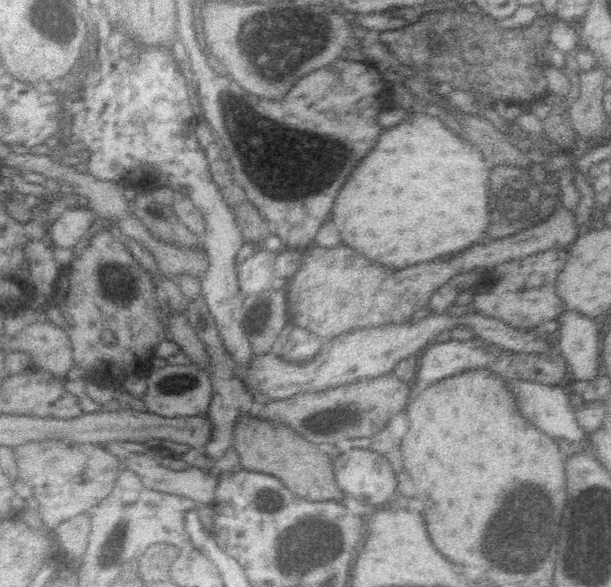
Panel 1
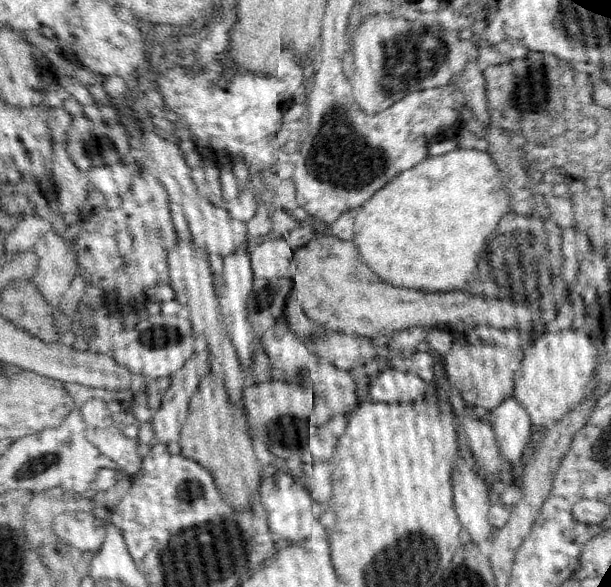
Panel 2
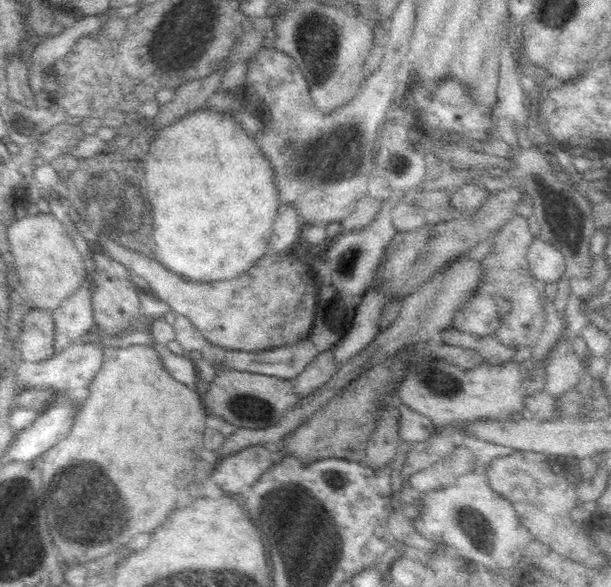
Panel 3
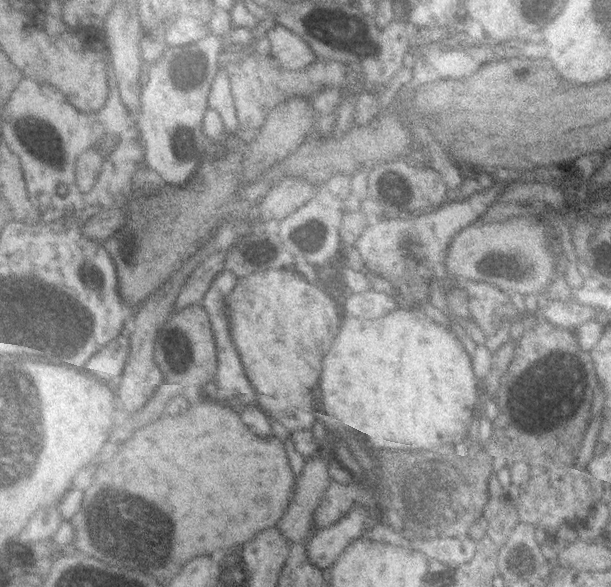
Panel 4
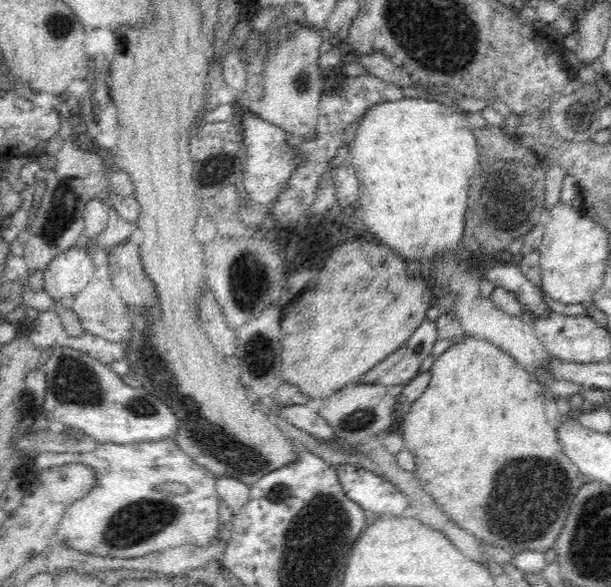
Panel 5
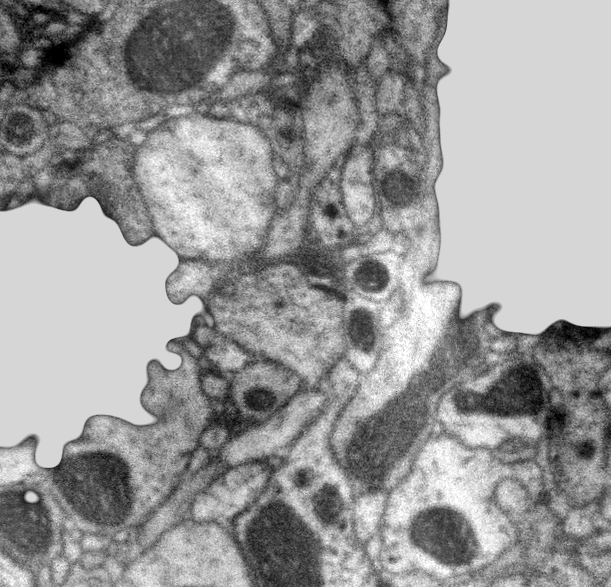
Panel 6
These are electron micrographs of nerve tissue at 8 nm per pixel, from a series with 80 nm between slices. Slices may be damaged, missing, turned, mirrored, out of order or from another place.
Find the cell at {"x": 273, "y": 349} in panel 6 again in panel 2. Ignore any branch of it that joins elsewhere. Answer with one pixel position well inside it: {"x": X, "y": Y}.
{"x": 326, "y": 275}

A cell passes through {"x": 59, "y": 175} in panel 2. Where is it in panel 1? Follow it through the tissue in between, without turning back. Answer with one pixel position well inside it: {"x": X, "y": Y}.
{"x": 42, "y": 268}

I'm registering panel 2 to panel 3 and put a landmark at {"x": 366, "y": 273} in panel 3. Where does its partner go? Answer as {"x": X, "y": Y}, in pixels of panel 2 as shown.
{"x": 254, "y": 263}

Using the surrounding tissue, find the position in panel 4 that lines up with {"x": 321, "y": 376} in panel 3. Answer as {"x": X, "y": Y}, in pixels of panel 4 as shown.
{"x": 205, "y": 270}

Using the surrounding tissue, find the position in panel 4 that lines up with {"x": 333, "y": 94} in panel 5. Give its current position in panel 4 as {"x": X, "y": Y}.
{"x": 475, "y": 298}

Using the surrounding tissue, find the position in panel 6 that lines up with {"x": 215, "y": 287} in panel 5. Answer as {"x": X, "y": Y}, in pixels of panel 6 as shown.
{"x": 395, "y": 279}

